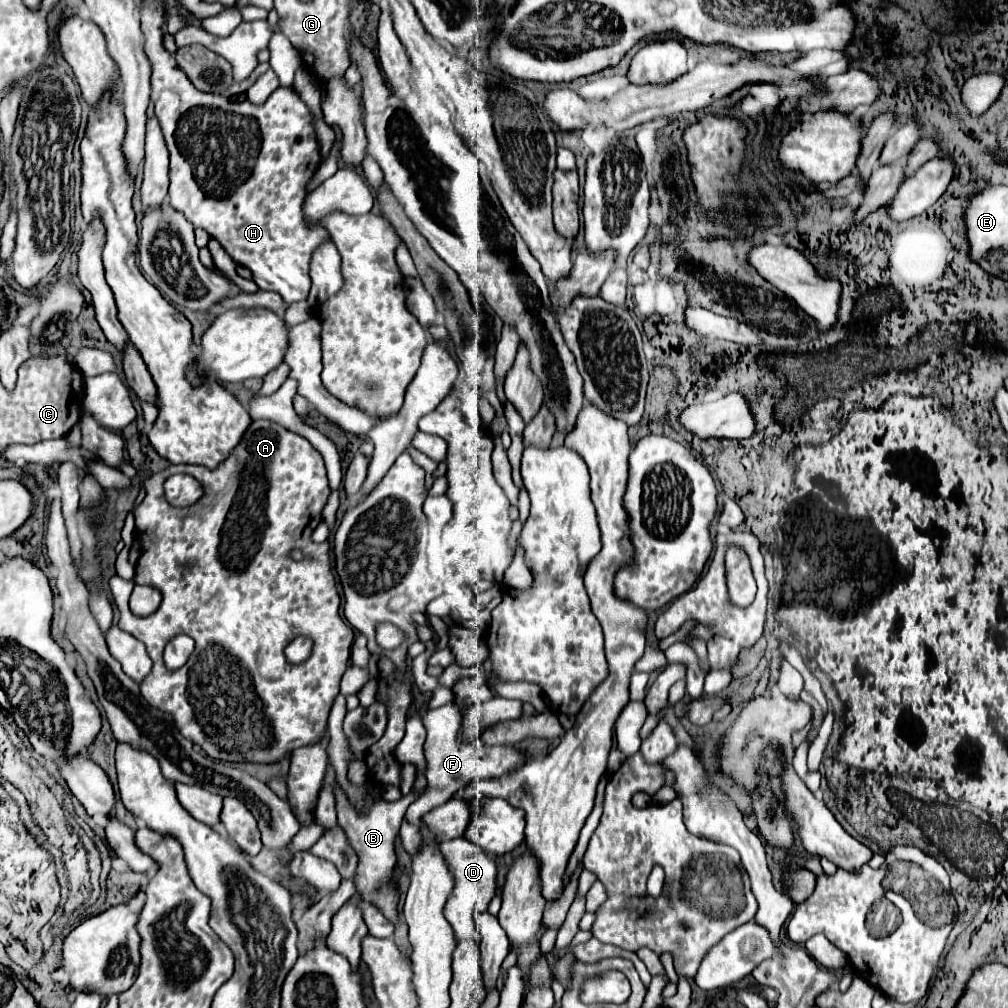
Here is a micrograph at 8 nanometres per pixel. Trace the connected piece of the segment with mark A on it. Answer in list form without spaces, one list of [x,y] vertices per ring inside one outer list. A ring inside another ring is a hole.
[[[253,420],[249,430],[245,432],[241,444],[233,450],[233,454],[217,470],[209,470],[209,468],[203,468],[203,466],[191,466],[191,464],[169,466],[169,468],[149,476],[145,480],[145,490],[147,490],[147,496],[139,504],[139,508],[135,510],[135,528],[137,528],[135,534],[139,536],[139,542],[141,542],[141,556],[139,556],[139,560],[135,564],[135,574],[133,574],[133,578],[129,582],[109,582],[109,590],[111,590],[113,602],[115,602],[115,606],[121,612],[119,628],[129,632],[137,640],[141,640],[147,646],[149,658],[153,660],[153,670],[151,670],[149,678],[145,678],[145,682],[141,684],[143,698],[149,702],[149,706],[171,714],[175,726],[179,728],[179,732],[185,738],[189,738],[193,744],[201,746],[201,750],[209,758],[221,760],[221,762],[227,762],[227,764],[239,764],[239,762],[275,764],[275,762],[281,762],[285,758],[285,754],[293,752],[295,748],[319,744],[323,740],[325,732],[327,732],[327,718],[329,718],[331,706],[335,702],[335,696],[339,694],[339,682],[341,682],[343,672],[347,670],[349,656],[351,656],[351,644],[353,644],[353,638],[355,638],[355,634],[349,628],[349,624],[345,624],[345,620],[339,616],[341,598],[336,588],[336,580],[331,574],[331,566],[329,566],[331,546],[328,541],[317,544],[311,540],[313,530],[321,522],[321,510],[323,510],[323,506],[327,502],[327,496],[331,492],[329,484],[327,484],[327,472],[325,472],[325,464],[323,464],[321,454],[311,446],[311,442],[307,438],[283,428],[281,424],[271,422],[271,420]],[[179,472],[191,474],[205,488],[203,498],[195,506],[175,508],[163,496],[163,482],[169,476],[179,474]],[[293,548],[299,548],[305,554],[305,558],[301,562],[295,562],[295,560],[291,560],[287,556]],[[135,584],[155,586],[163,594],[161,606],[153,614],[149,614],[145,618],[139,618],[135,614],[131,614],[131,610],[129,610],[129,596],[131,596],[131,590],[133,590]],[[179,634],[191,636],[195,640],[195,650],[193,650],[193,654],[189,656],[189,660],[187,660],[187,664],[183,668],[179,668],[175,672],[169,672],[165,668],[165,664],[163,664],[163,650],[165,650],[165,644],[173,636],[179,636]],[[297,636],[307,636],[307,638],[313,640],[311,656],[307,658],[307,662],[301,662],[299,666],[287,662],[285,652],[283,652],[285,646]]]

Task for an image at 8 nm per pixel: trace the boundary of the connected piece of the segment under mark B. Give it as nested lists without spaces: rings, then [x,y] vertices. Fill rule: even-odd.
[[[331,766],[327,768],[323,782],[329,784],[329,786],[333,786],[337,822],[343,828],[349,846],[357,854],[357,870],[355,870],[355,878],[353,878],[355,880],[355,894],[361,894],[361,898],[365,902],[371,902],[373,906],[377,906],[385,914],[385,918],[389,918],[393,922],[393,926],[395,926],[393,940],[399,946],[399,950],[403,952],[403,956],[409,958],[411,944],[407,940],[407,924],[405,924],[405,920],[401,920],[399,910],[397,910],[397,906],[399,906],[399,888],[397,888],[397,882],[395,882],[395,862],[397,862],[397,856],[395,856],[395,838],[399,836],[399,826],[401,826],[401,820],[405,816],[407,806],[411,802],[415,802],[423,792],[421,790],[411,790],[401,800],[387,802],[387,800],[381,798],[381,790],[379,788],[373,789],[370,793],[375,796],[374,805],[367,816],[359,816],[357,810],[353,808],[353,804],[349,802],[347,794],[343,792],[343,788],[339,786],[339,782],[335,778],[335,770]]]

